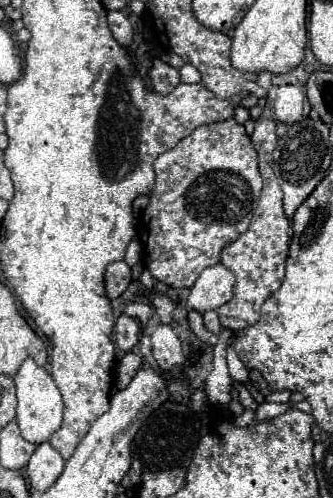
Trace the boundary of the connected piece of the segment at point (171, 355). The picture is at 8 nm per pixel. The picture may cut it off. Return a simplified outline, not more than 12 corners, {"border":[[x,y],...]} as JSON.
{"border":[[157,324],[151,334],[161,370],[183,366],[187,356],[171,326]]}

